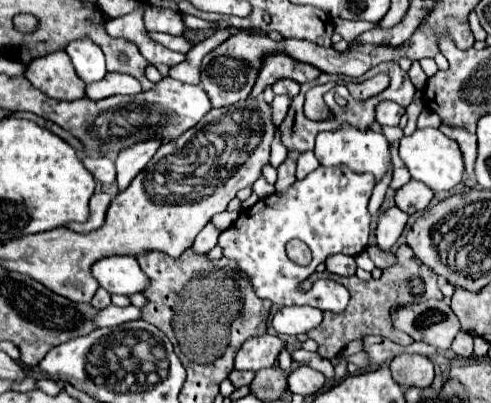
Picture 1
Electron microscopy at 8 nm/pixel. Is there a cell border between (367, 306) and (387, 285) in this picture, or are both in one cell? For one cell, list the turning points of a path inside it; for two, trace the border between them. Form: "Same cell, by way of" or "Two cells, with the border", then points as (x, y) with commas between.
Same cell, by way of (379, 299)

